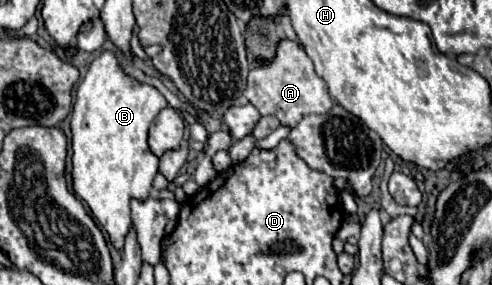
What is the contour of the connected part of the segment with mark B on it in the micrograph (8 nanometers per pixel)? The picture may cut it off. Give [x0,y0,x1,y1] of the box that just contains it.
[70,50,166,250]

